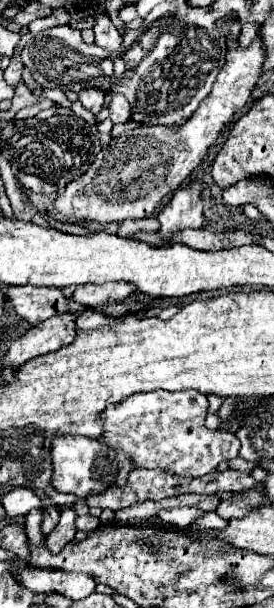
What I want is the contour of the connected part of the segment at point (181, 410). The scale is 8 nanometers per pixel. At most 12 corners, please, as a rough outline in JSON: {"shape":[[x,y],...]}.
{"shape":[[198,391],[108,405],[98,443],[136,467],[202,477],[240,441]]}

